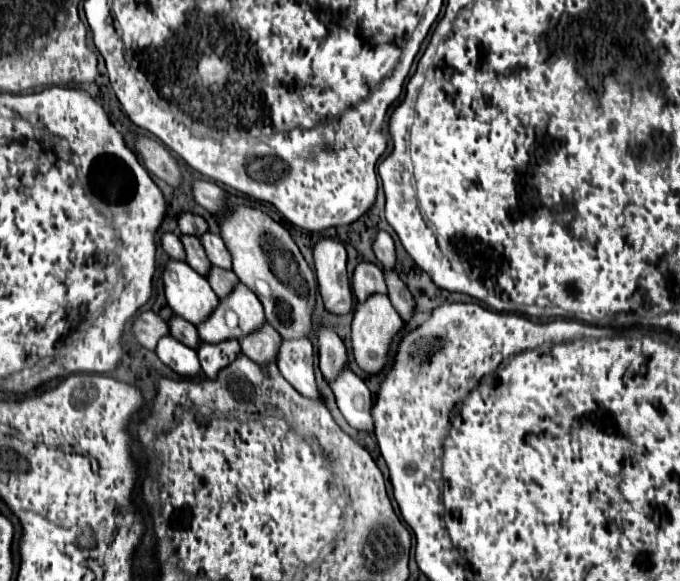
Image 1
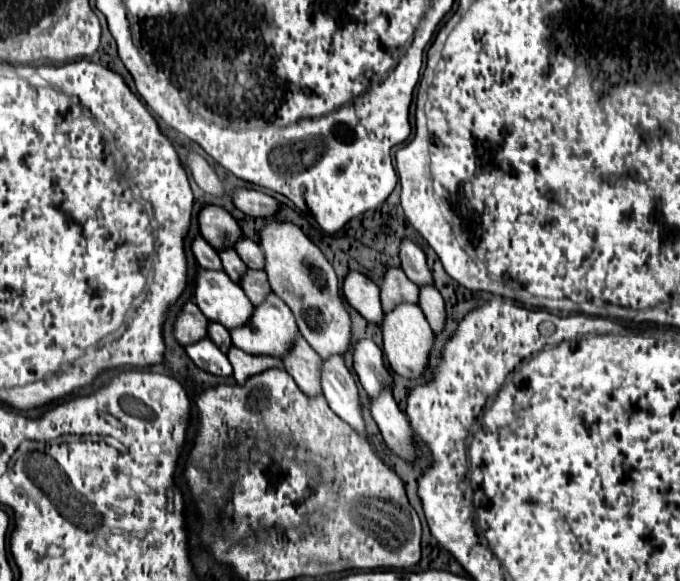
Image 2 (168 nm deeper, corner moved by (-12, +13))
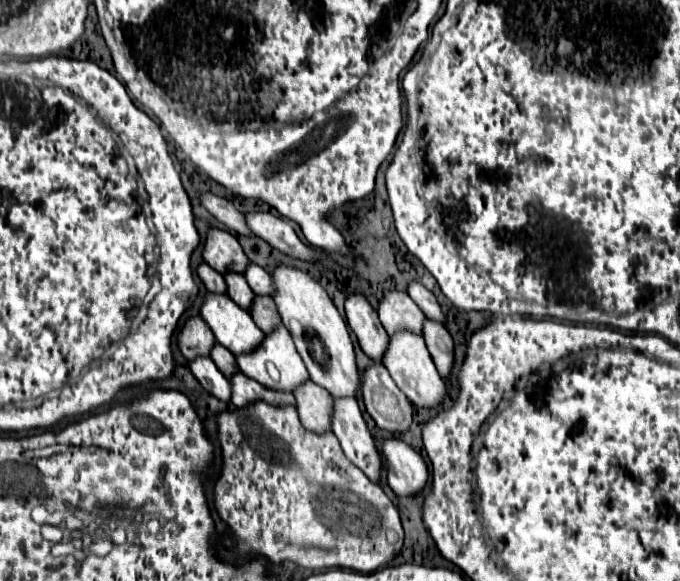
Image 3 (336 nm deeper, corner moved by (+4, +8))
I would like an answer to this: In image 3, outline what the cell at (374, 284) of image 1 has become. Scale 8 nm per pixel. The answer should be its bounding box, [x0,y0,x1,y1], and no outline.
[378,289,426,335]

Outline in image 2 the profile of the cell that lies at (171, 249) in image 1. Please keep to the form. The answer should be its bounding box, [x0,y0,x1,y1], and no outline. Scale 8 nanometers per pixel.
[192,236,224,270]

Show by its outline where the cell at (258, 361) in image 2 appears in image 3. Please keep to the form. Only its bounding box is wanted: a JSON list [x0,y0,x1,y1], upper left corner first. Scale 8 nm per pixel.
[230,371,296,407]

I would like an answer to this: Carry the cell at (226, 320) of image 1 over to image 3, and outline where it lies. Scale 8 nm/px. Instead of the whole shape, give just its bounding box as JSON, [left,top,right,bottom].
[236,323,308,391]

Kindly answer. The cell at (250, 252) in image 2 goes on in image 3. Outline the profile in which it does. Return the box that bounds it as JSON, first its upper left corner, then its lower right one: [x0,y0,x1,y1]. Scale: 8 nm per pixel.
[242,263,272,295]

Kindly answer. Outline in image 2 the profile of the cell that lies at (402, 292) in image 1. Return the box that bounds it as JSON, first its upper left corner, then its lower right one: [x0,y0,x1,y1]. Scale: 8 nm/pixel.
[418,286,446,332]

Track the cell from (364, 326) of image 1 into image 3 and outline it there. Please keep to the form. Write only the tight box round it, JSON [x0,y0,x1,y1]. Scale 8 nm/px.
[382,329,444,407]

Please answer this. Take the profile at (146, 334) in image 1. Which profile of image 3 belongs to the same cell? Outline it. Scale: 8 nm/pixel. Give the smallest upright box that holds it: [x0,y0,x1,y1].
[178,317,216,361]

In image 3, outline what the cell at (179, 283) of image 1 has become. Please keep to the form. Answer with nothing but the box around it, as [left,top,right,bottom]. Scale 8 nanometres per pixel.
[200,293,264,351]

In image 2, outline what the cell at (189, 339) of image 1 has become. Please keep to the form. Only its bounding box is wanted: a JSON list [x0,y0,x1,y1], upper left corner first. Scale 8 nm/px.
[208,322,232,354]

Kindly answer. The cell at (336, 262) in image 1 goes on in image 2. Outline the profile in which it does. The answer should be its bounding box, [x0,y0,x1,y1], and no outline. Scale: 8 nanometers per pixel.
[344,272,384,326]

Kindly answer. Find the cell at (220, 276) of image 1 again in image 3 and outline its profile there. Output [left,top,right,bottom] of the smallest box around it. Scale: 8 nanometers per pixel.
[248,295,280,331]

